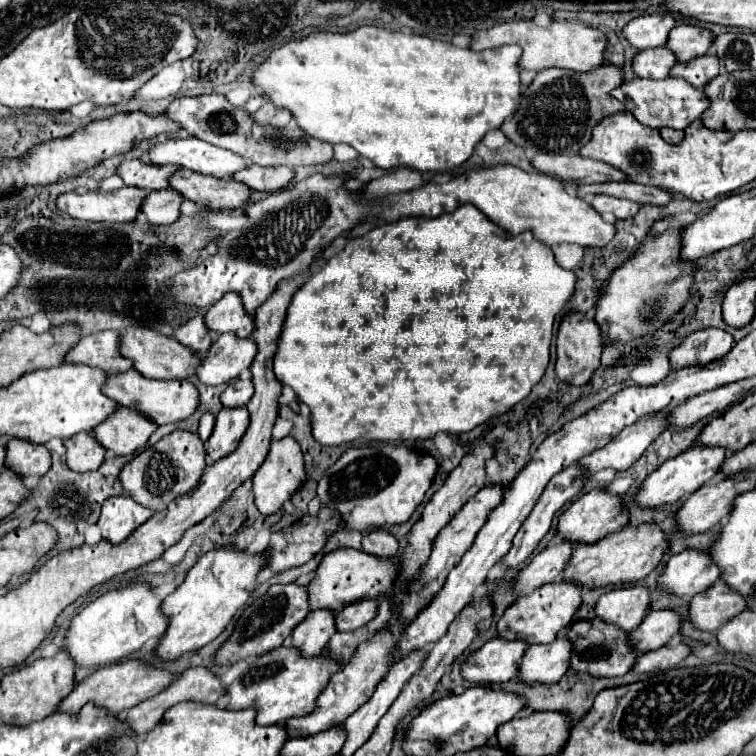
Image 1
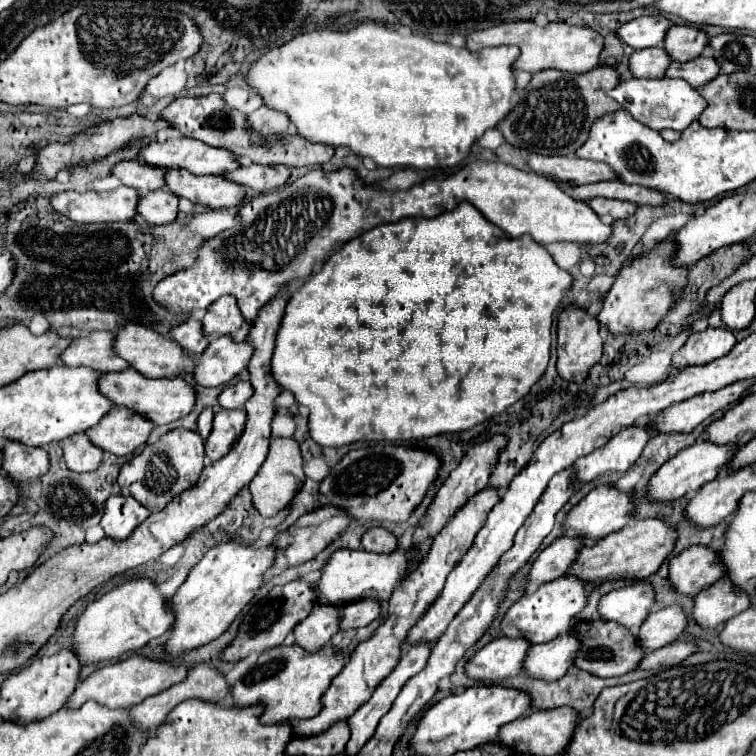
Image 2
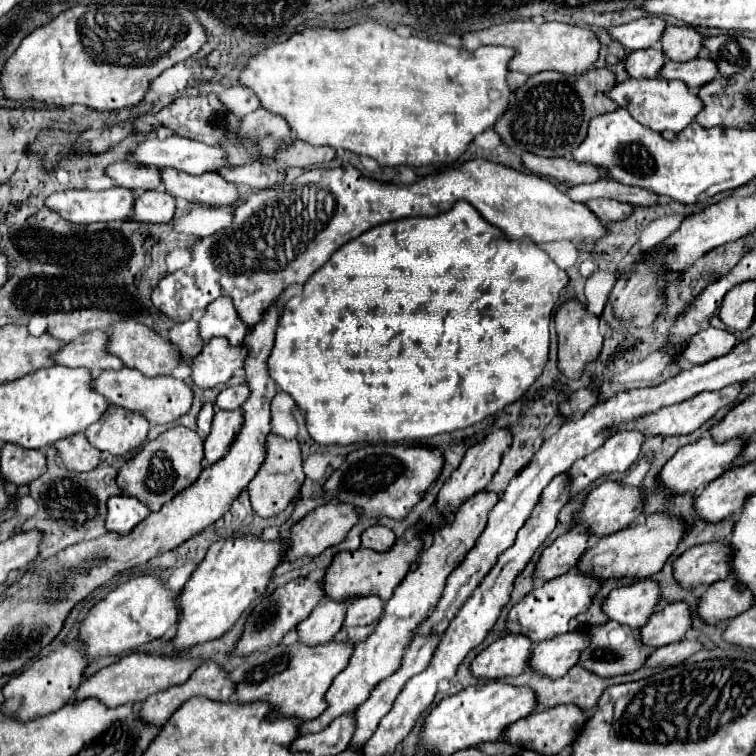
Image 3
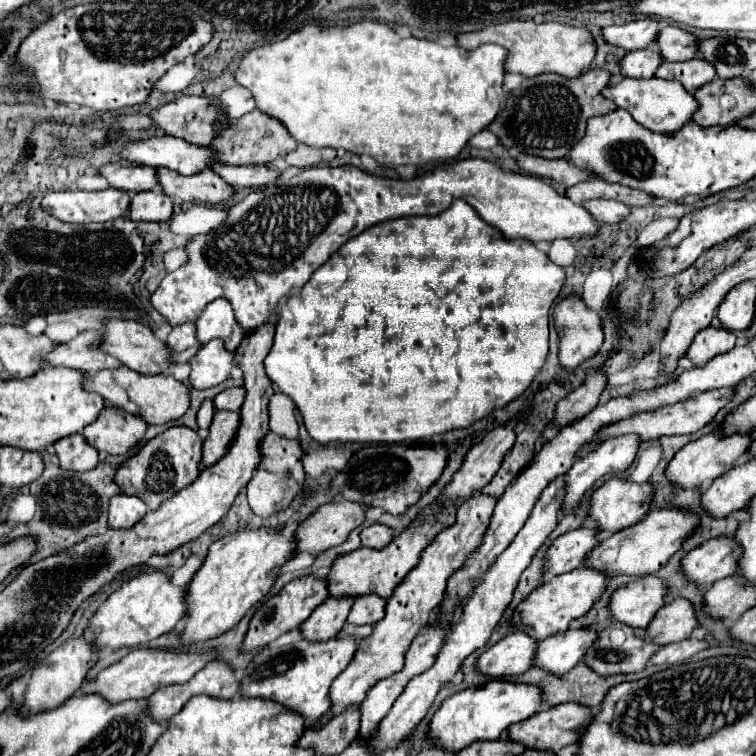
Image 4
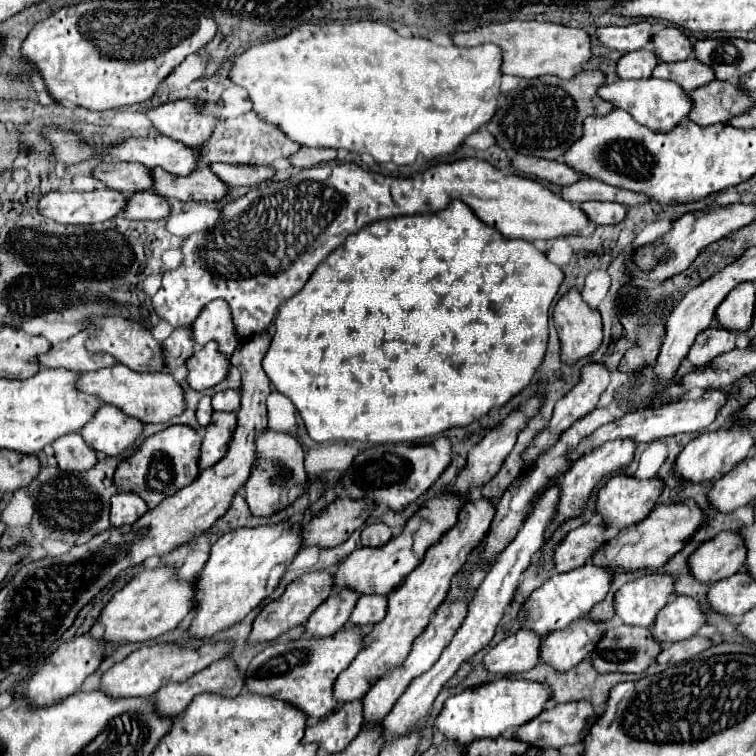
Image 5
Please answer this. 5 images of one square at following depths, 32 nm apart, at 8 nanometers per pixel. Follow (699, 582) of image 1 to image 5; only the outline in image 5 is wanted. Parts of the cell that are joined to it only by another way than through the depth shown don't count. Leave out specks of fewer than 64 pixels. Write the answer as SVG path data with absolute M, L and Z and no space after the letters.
M726 530L704 542L688 560L692 574L706 584L728 578L744 568L746 562L744 538L738 530Z

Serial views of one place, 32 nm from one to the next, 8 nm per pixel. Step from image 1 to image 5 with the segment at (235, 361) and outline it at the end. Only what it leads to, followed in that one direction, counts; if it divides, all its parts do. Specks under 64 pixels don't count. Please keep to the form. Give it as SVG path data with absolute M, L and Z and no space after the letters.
M206 344L202 350L194 352L186 360L186 368L188 386L196 392L202 392L220 384L226 378L226 372L230 368L230 356L220 356L220 352L216 352L216 344Z

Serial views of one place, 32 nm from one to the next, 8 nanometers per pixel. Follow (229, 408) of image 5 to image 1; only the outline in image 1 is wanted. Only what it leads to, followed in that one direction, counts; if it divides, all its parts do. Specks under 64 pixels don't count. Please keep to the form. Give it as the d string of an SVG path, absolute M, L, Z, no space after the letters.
M246 376L246 378L238 378L234 384L230 384L222 392L220 402L226 408L238 408L248 402L248 396L252 396L252 380Z

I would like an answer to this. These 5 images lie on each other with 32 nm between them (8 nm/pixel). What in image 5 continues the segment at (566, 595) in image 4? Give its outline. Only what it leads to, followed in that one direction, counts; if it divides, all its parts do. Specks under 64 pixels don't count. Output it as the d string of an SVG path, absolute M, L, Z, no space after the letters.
M584 564L570 572L552 574L552 578L548 578L538 590L534 590L528 602L524 604L524 624L534 632L538 632L540 636L566 628L570 622L586 616L594 604L606 598L614 576L616 572L612 572L612 568L602 568L594 564Z

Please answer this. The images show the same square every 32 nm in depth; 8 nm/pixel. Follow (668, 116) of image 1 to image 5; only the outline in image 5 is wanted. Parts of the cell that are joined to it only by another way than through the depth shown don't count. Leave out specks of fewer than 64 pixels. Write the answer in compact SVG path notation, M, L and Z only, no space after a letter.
M656 78L618 80L614 84L604 84L598 90L598 96L614 104L614 108L626 110L638 124L644 124L652 130L668 130L676 126L680 120L684 120L692 110L692 100L688 100L688 94L682 92L678 84L672 84L672 80L656 80Z

